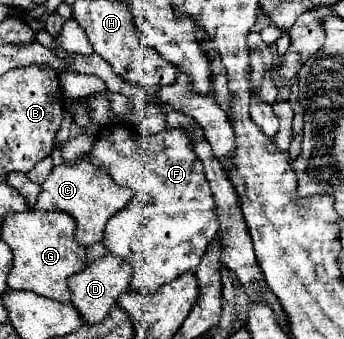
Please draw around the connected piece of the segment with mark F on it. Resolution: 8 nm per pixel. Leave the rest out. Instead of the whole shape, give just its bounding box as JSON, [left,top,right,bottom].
[90,123,220,293]

